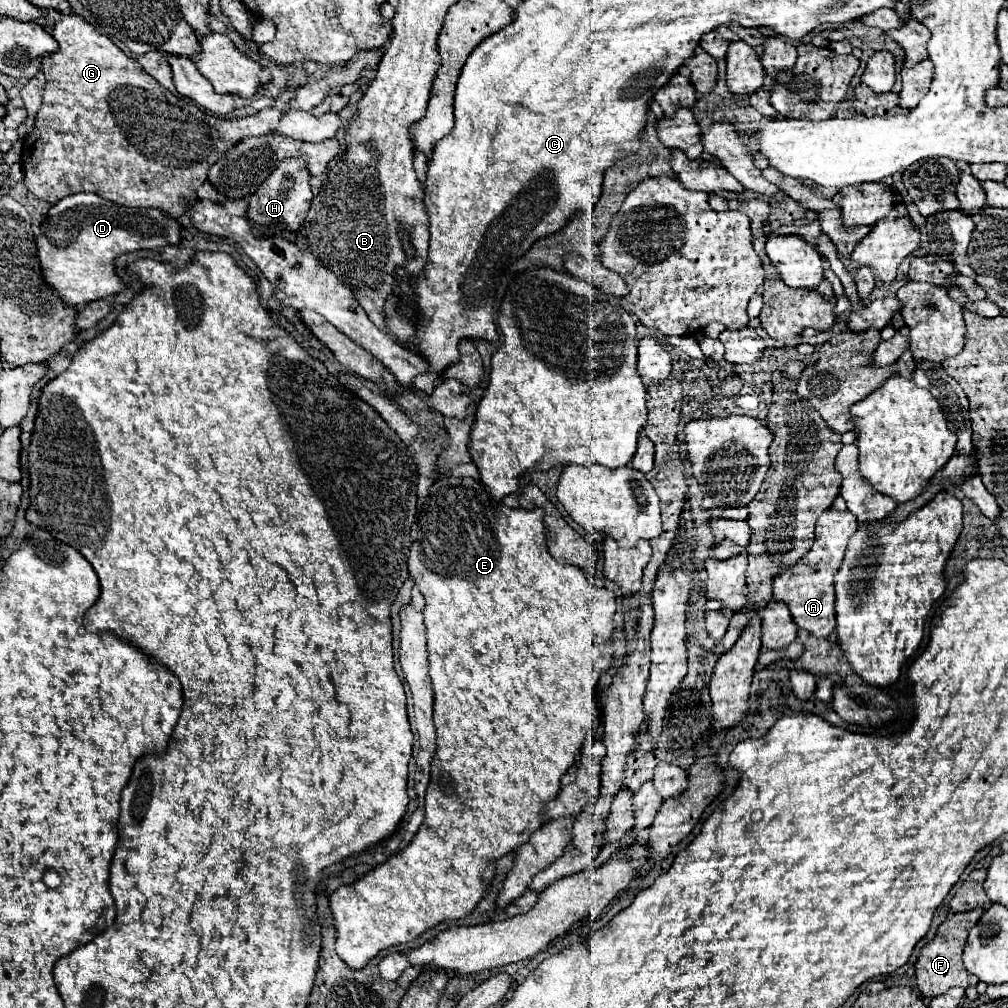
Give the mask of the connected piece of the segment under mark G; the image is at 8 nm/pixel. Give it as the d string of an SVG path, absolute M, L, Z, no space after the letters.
M70 14L70 16L60 16L60 20L54 24L54 32L52 32L54 40L58 42L58 50L50 56L46 56L42 60L42 72L46 76L46 88L44 88L44 100L42 100L42 108L36 114L34 120L34 130L32 134L26 136L24 140L24 150L22 150L22 168L24 168L24 184L28 186L28 190L38 196L40 200L46 200L50 204L60 202L62 198L66 198L68 194L76 194L76 192L92 192L98 194L110 202L116 202L120 206L128 206L128 208L158 208L164 214L172 216L172 218L182 218L188 210L190 204L194 204L198 200L196 190L206 182L206 172L210 170L212 164L216 164L228 148L232 148L234 144L238 144L242 138L246 136L262 136L262 134L280 134L286 138L294 138L294 140L304 140L304 142L320 142L326 138L332 138L336 134L336 130L340 130L342 122L338 114L324 114L324 116L312 116L310 112L302 112L302 110L276 110L276 108L264 108L258 114L246 116L246 118L234 118L234 120L226 120L226 118L216 118L210 116L208 112L204 112L202 108L198 108L192 100L186 98L178 98L174 96L170 90L166 90L164 86L160 86L132 56L126 56L108 36L102 36L94 30L92 24L88 24L84 18Z

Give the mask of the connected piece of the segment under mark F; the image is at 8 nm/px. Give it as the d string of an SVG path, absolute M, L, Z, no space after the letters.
M974 908L970 912L952 914L944 924L940 924L936 938L920 950L920 958L916 962L916 982L918 982L918 992L922 996L936 998L954 986L960 986L964 990L970 986L978 986L980 980L974 974L966 972L966 968L962 966L962 952L964 952L968 932L980 920L982 912L984 912L982 908Z

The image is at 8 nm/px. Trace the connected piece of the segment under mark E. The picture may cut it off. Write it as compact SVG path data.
M440 478L432 484L430 488L430 494L424 498L424 504L422 504L422 512L418 516L418 530L416 530L416 540L412 542L412 548L410 548L410 558L408 558L408 572L410 572L410 578L416 582L418 590L422 592L426 604L424 604L424 624L426 624L426 638L428 638L428 674L430 674L430 680L432 680L432 686L434 686L434 724L436 724L436 754L432 758L432 778L430 778L430 784L428 784L428 790L426 790L426 808L424 808L424 822L420 826L420 830L416 832L416 836L412 838L412 842L398 854L390 856L384 864L380 864L378 868L374 868L372 872L364 874L362 878L358 878L354 884L348 884L348 886L340 886L332 896L330 896L330 910L332 910L332 916L336 920L336 952L338 956L346 962L346 966L350 966L350 970L362 970L374 956L378 956L380 950L384 948L390 948L390 946L398 946L398 944L406 944L406 942L412 942L414 938L418 938L420 934L424 934L426 930L434 928L436 924L444 922L444 920L460 920L464 916L468 916L476 906L478 902L484 898L486 890L490 888L492 884L492 878L496 874L496 860L506 856L508 852L514 852L516 848L520 848L522 844L528 842L530 834L534 830L538 830L542 826L542 816L544 816L544 808L546 808L546 802L556 798L558 792L560 792L560 778L574 766L576 762L576 756L578 752L582 750L582 744L584 740L591 739L596 730L601 724L600 715L601 710L598 702L598 687L600 682L600 676L612 668L612 660L614 660L614 650L610 646L610 640L614 636L614 612L616 612L616 596L606 590L606 588L594 588L590 584L590 580L584 576L582 570L578 570L576 566L568 566L568 564L558 564L550 554L548 554L548 548L546 548L546 534L544 534L544 512L542 508L534 508L534 510L522 510L522 508L508 508L504 504L498 504L496 508L490 504L490 492L486 490L486 486L480 482L480 480L474 480L474 478Z

